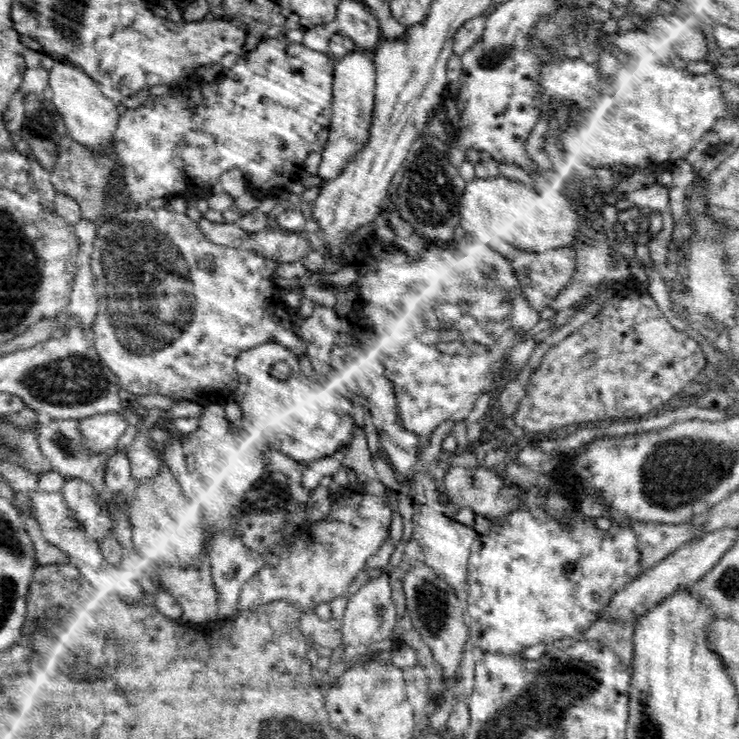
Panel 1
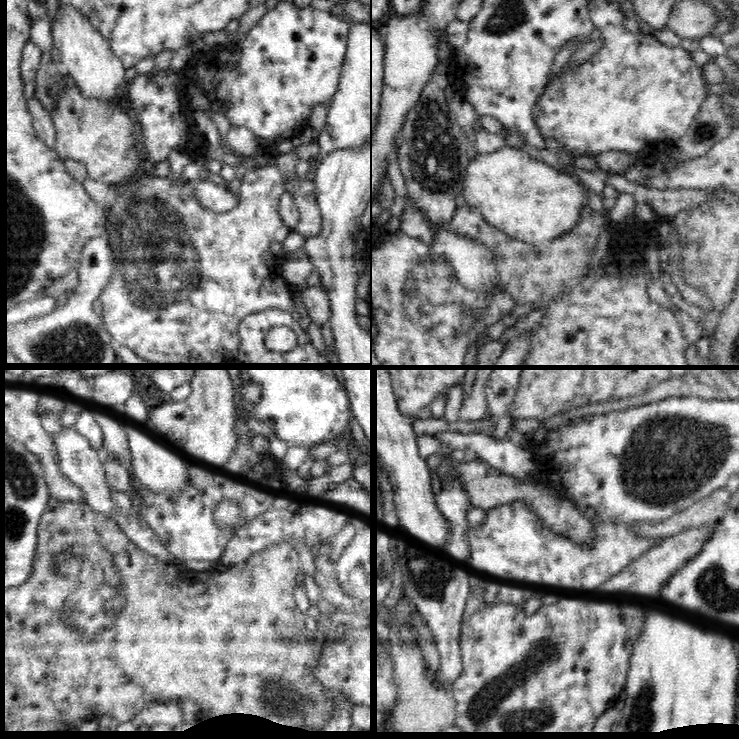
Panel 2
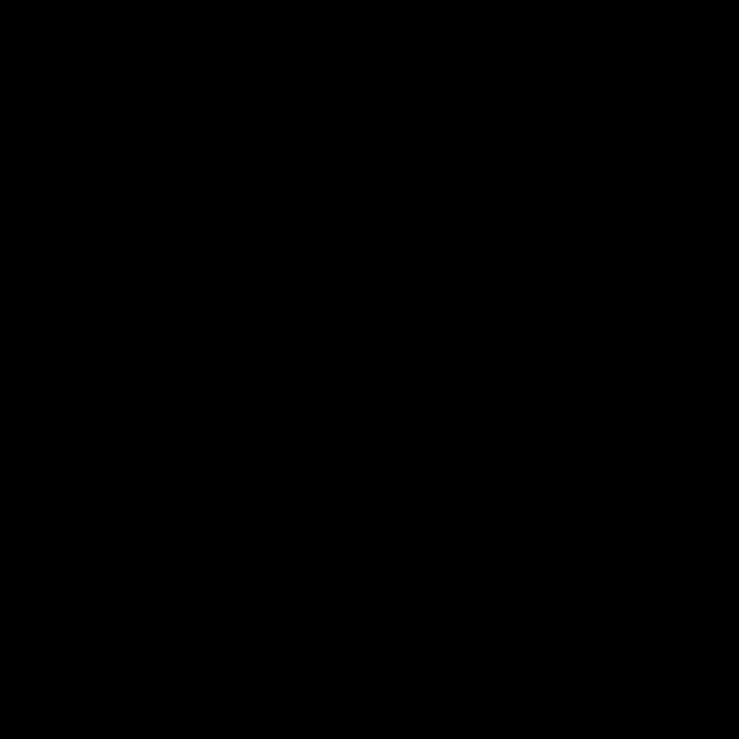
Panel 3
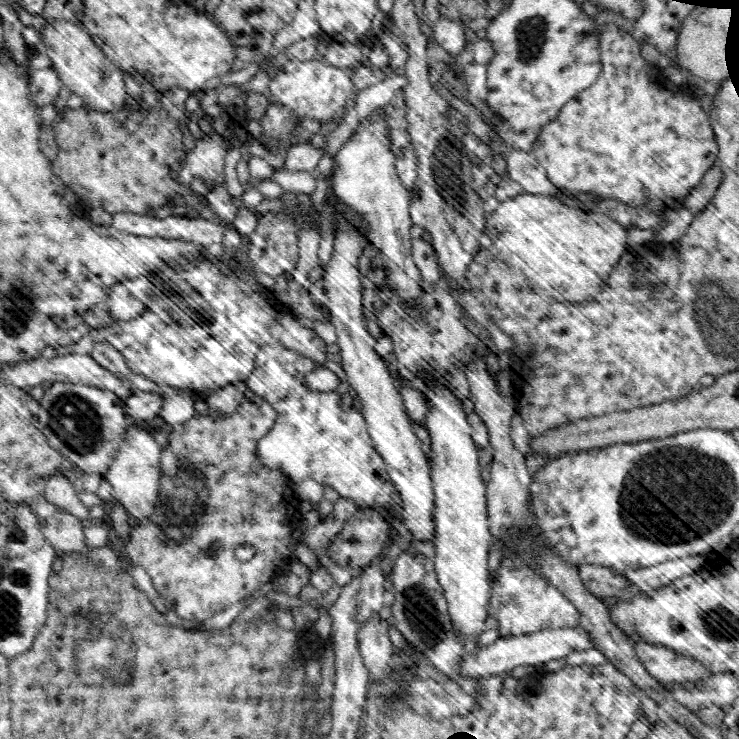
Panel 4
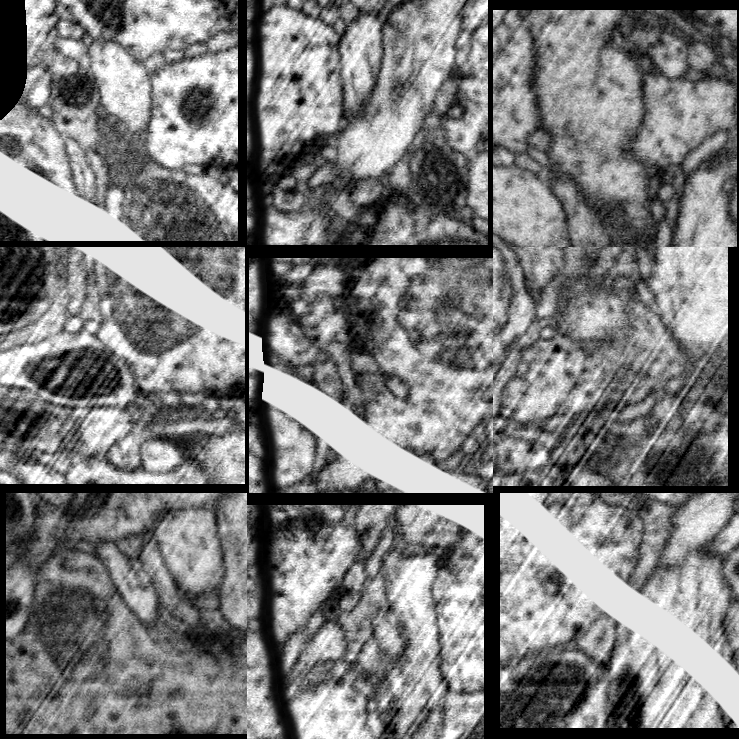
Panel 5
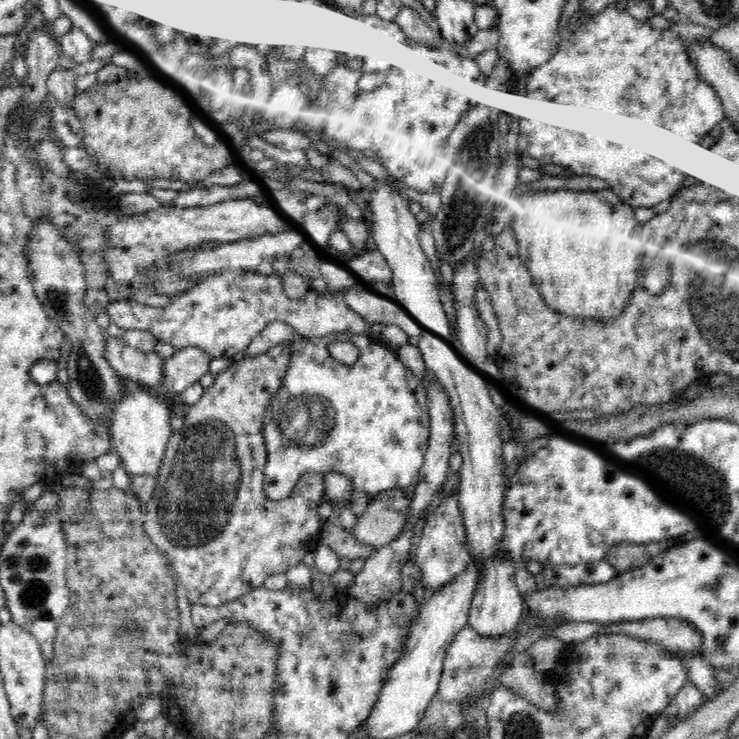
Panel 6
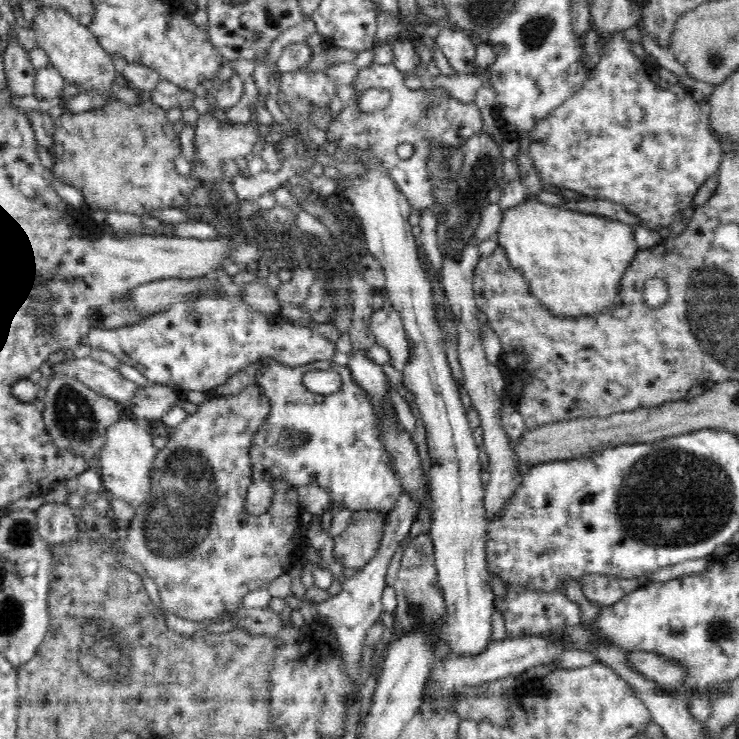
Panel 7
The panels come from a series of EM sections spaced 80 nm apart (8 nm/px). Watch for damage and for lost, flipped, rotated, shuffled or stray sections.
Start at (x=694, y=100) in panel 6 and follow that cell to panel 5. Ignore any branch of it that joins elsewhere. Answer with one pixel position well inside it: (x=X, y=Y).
(x=679, y=114)

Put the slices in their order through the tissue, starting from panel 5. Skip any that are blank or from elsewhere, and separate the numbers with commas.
5, 1, 2, 4, 7, 6

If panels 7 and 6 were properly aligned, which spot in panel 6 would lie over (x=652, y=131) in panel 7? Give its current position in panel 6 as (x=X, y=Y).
(x=652, y=78)

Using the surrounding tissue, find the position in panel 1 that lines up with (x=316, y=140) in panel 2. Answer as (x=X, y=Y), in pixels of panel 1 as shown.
(x=310, y=178)

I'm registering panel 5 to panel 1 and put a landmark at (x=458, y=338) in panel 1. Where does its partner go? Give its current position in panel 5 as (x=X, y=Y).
(x=463, y=347)

